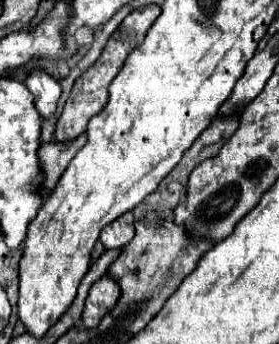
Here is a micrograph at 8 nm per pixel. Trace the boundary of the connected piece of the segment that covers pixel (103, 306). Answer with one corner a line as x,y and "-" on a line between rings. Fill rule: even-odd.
103,276
101,280
97,280
91,286
89,296
85,300
85,310
83,310
85,328
97,328
103,316
115,308
119,296
121,296
121,288
113,278

